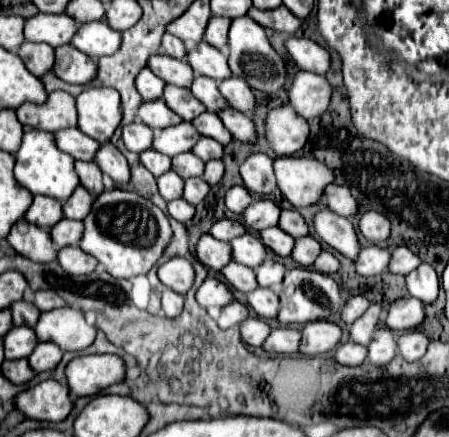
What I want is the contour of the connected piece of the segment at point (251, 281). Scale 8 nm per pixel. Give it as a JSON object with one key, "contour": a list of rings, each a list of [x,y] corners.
{"contour":[[[232,261],[230,265],[226,265],[222,269],[222,275],[226,277],[226,281],[234,289],[238,289],[242,293],[250,293],[250,291],[254,291],[258,287],[258,281],[256,281],[254,271],[248,269],[248,267],[244,267],[244,265],[240,265],[240,263],[236,263],[236,261]]]}

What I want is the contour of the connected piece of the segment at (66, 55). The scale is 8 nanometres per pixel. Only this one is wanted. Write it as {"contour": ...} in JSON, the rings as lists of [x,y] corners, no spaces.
{"contour":[[[64,45],[56,49],[56,65],[52,71],[70,85],[90,85],[98,75],[98,63],[76,47]]]}

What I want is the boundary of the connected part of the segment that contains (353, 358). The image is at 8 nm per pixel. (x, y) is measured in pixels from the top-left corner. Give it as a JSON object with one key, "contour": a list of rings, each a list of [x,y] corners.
{"contour":[[[354,341],[340,343],[336,349],[336,361],[340,365],[350,365],[350,367],[362,365],[366,361],[366,355],[368,355],[368,349],[362,345],[356,345]]]}

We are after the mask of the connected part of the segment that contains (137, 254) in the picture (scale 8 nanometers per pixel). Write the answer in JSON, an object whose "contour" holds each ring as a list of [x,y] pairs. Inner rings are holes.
{"contour":[[[124,189],[104,191],[98,195],[92,205],[92,213],[84,219],[84,227],[86,231],[80,241],[80,249],[96,257],[98,263],[102,263],[116,279],[146,275],[164,255],[164,249],[172,239],[168,217],[150,199]]]}

